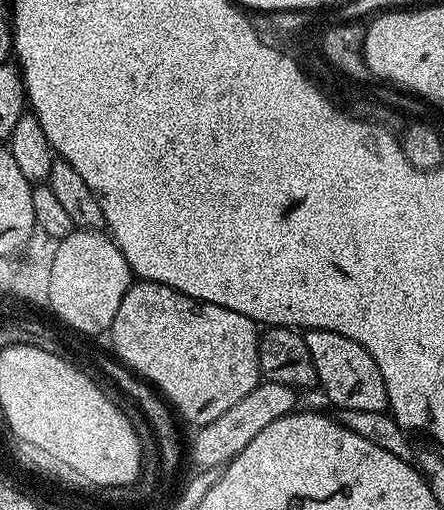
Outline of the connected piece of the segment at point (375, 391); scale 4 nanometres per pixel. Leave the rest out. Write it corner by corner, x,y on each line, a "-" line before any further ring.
310,329
303,334
306,351
310,351
310,359
314,359
314,371
319,388
324,388
324,393
336,404
337,410
349,409
350,411
385,411
388,409
388,396
386,383
382,379
382,371
378,371
378,363
354,339
346,339
346,335
338,335
334,331

